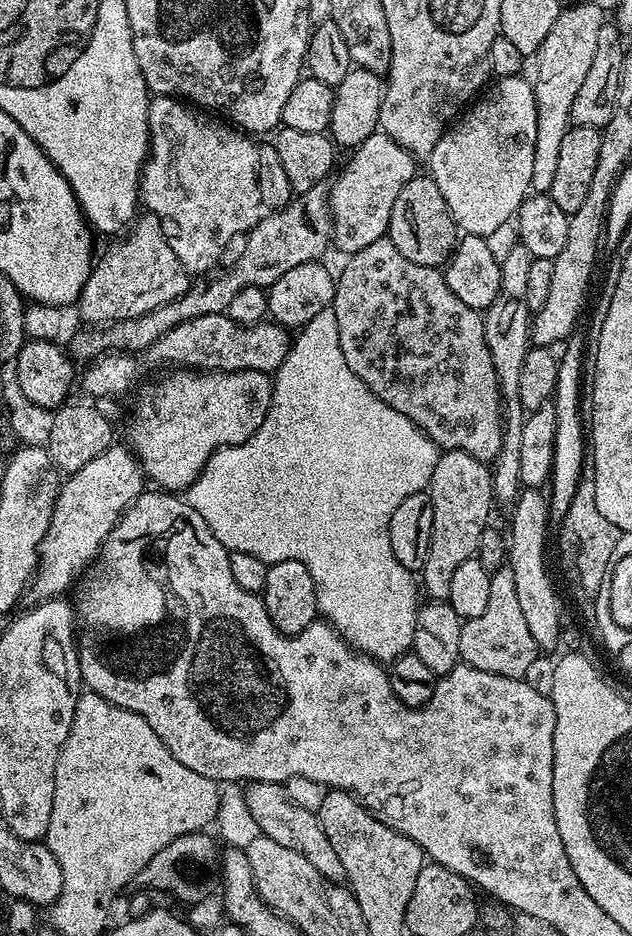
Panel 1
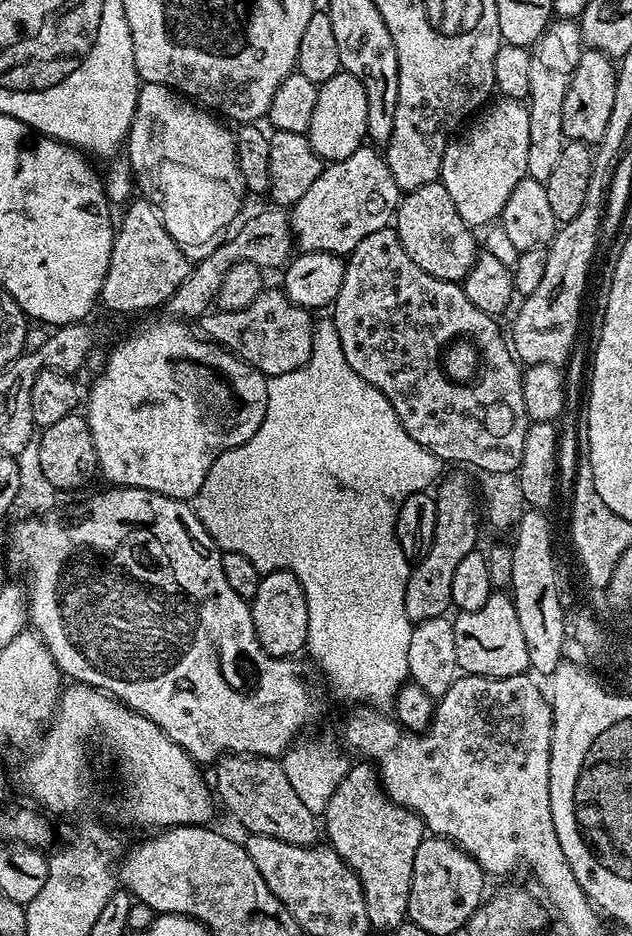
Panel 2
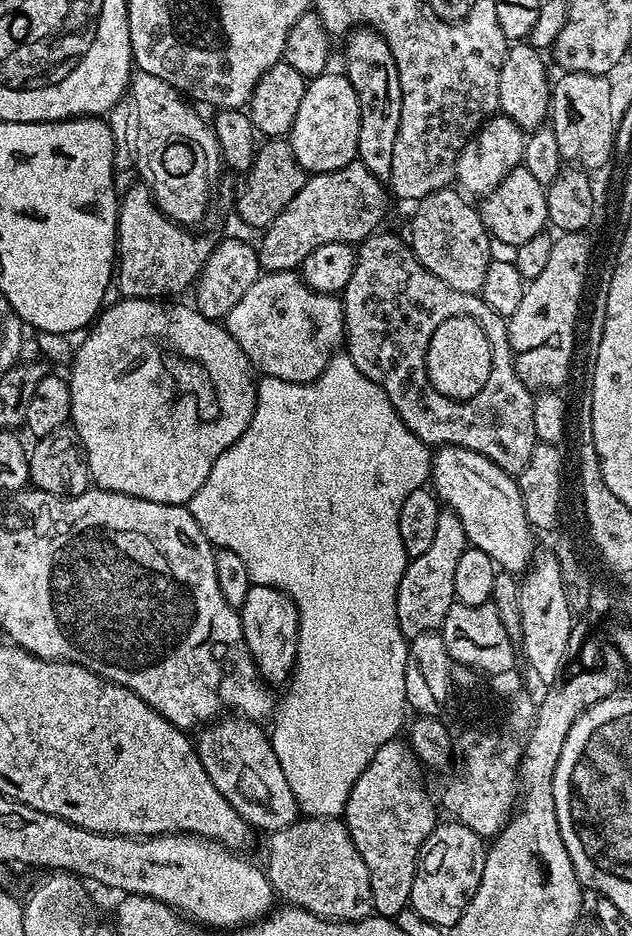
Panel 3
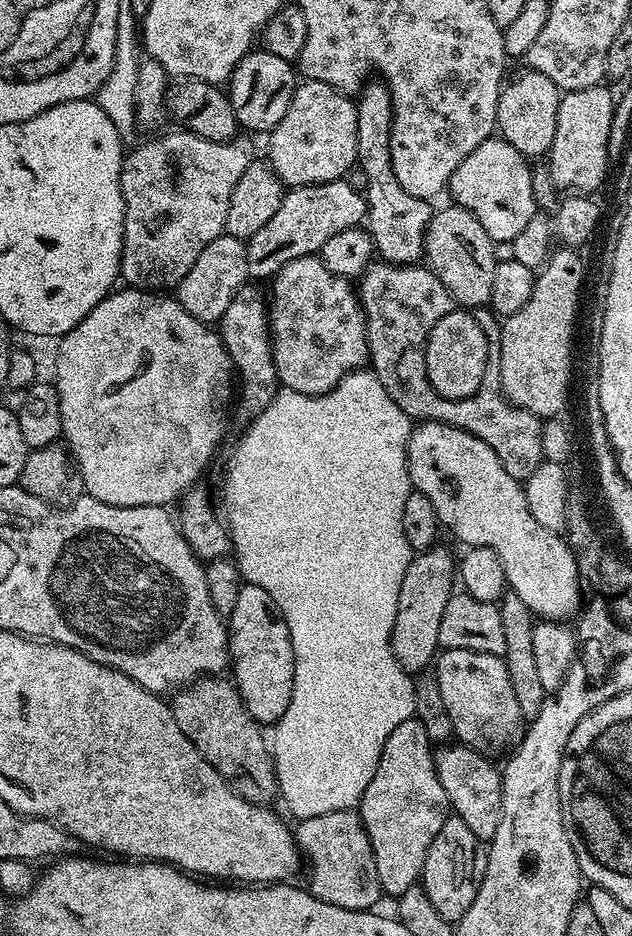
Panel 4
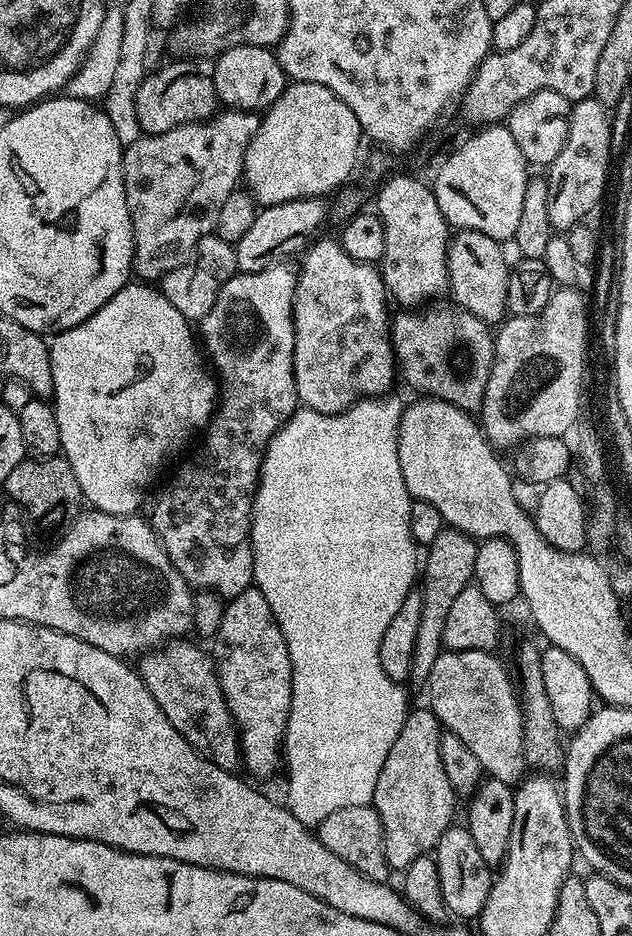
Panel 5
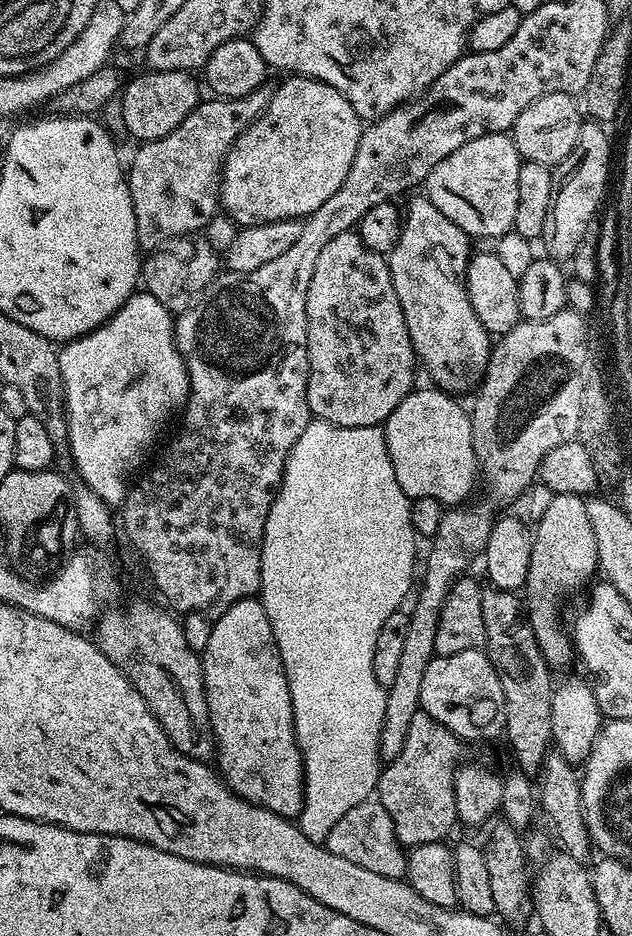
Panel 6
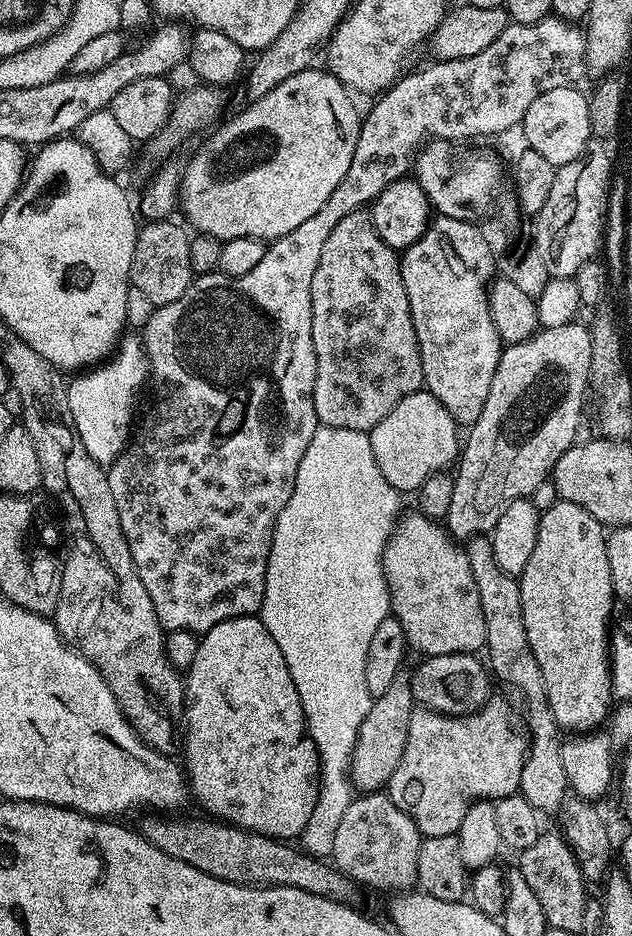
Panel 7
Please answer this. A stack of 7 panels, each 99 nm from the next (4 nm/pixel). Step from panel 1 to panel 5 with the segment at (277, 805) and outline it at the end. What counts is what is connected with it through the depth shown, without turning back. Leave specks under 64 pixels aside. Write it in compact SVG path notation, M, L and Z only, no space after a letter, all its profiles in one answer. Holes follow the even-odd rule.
M168 642L163 646L139 657L138 671L144 679L144 685L154 694L154 702L162 706L162 714L170 718L170 726L190 742L201 756L214 761L219 768L225 768L227 772L235 773L236 767L239 769L242 764L240 746L238 743L238 729L232 723L232 715L228 713L228 707L222 694L222 686L216 677L216 665L213 657L208 656L200 648L195 648L188 642Z

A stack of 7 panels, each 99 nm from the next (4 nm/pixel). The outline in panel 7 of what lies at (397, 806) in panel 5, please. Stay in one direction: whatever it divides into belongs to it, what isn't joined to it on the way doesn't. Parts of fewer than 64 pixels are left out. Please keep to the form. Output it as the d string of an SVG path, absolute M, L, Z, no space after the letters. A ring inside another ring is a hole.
M489 699L484 707L468 716L447 716L417 707L410 718L410 734L406 734L406 750L402 750L402 762L388 783L386 794L412 819L421 837L454 836L466 818L466 810L477 800L497 801L519 793L522 782L522 766L528 757L528 729L521 713L512 709L508 700Z

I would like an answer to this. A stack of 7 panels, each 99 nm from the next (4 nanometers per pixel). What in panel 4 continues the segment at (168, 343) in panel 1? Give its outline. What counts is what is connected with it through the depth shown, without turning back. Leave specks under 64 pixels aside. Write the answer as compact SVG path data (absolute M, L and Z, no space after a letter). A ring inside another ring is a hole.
M313 254L291 260L276 273L271 284L272 357L277 381L287 391L307 396L325 396L336 389L344 376L361 371L369 363L368 325L364 323L364 310L357 289L349 277L334 274L321 262L319 255Z

